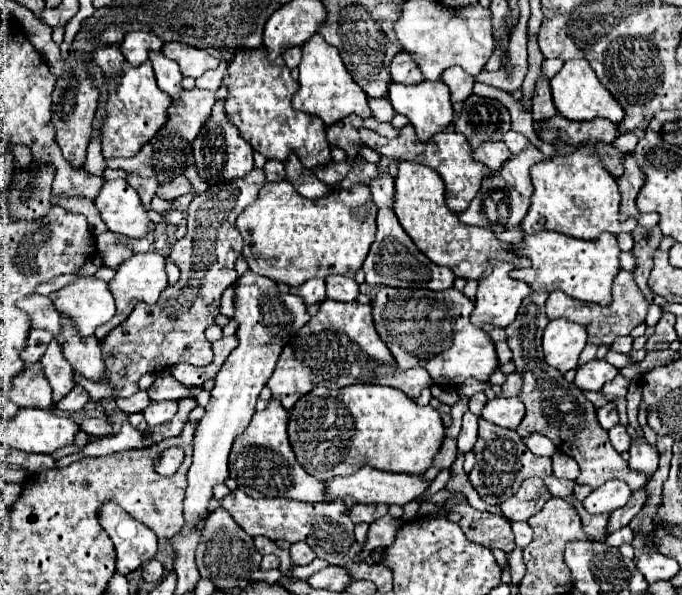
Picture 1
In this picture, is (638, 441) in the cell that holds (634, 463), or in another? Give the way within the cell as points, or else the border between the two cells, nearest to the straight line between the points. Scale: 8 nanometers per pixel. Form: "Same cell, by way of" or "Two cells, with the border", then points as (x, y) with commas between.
Same cell, by way of (634, 459)

